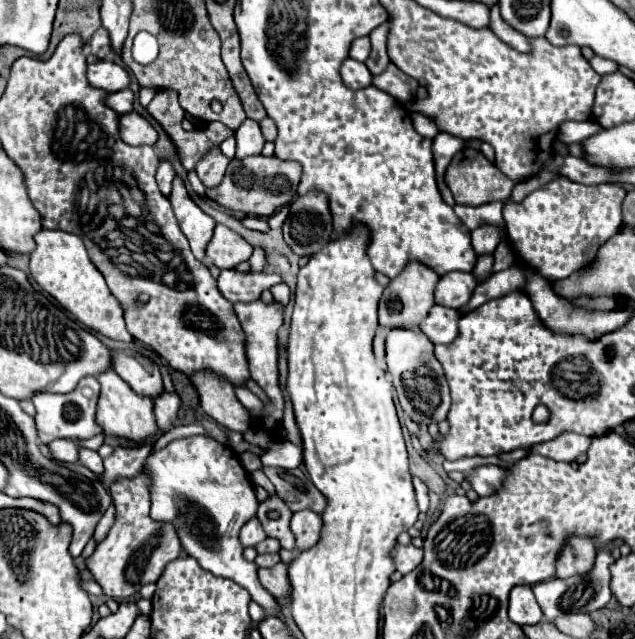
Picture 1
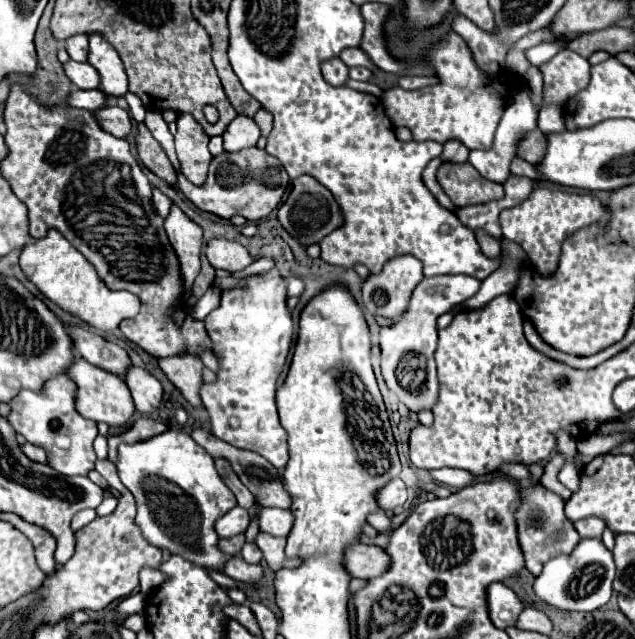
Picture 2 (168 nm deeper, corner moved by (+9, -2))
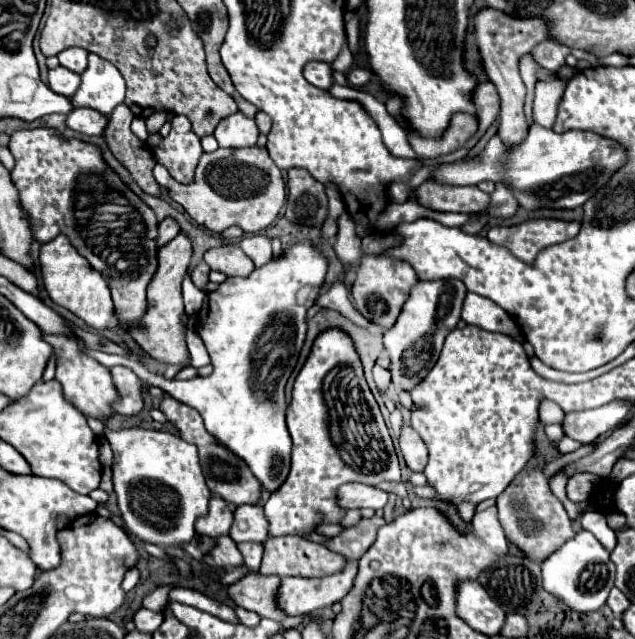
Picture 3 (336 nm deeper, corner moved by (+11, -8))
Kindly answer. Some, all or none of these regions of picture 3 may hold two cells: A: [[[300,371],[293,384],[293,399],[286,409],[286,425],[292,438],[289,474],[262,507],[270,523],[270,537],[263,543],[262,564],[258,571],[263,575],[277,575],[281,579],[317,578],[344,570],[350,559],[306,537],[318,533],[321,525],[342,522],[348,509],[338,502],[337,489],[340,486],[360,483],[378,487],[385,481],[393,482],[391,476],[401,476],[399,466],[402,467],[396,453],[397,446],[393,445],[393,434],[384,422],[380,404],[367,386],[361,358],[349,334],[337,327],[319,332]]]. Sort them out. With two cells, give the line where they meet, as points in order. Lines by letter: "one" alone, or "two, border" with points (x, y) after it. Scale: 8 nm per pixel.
A: two, border (270, 537), (280, 535), (301, 535), (305, 537)

